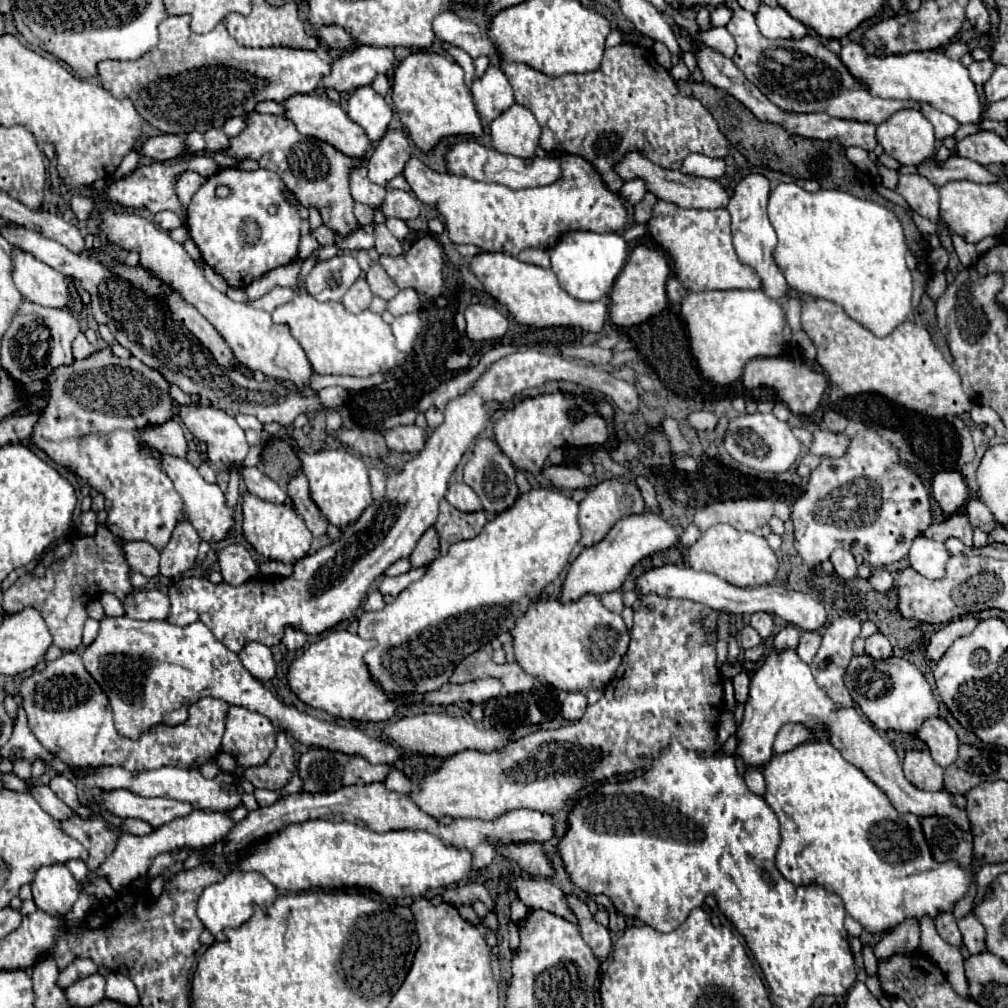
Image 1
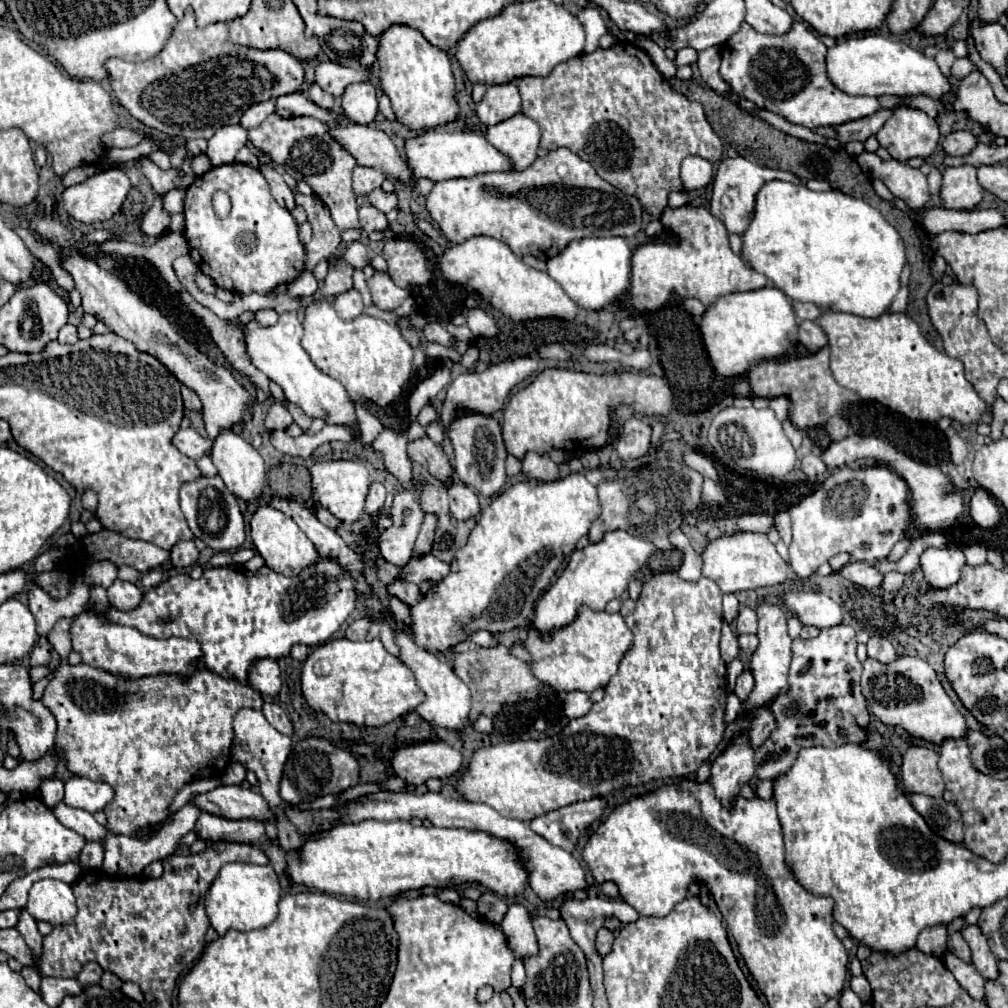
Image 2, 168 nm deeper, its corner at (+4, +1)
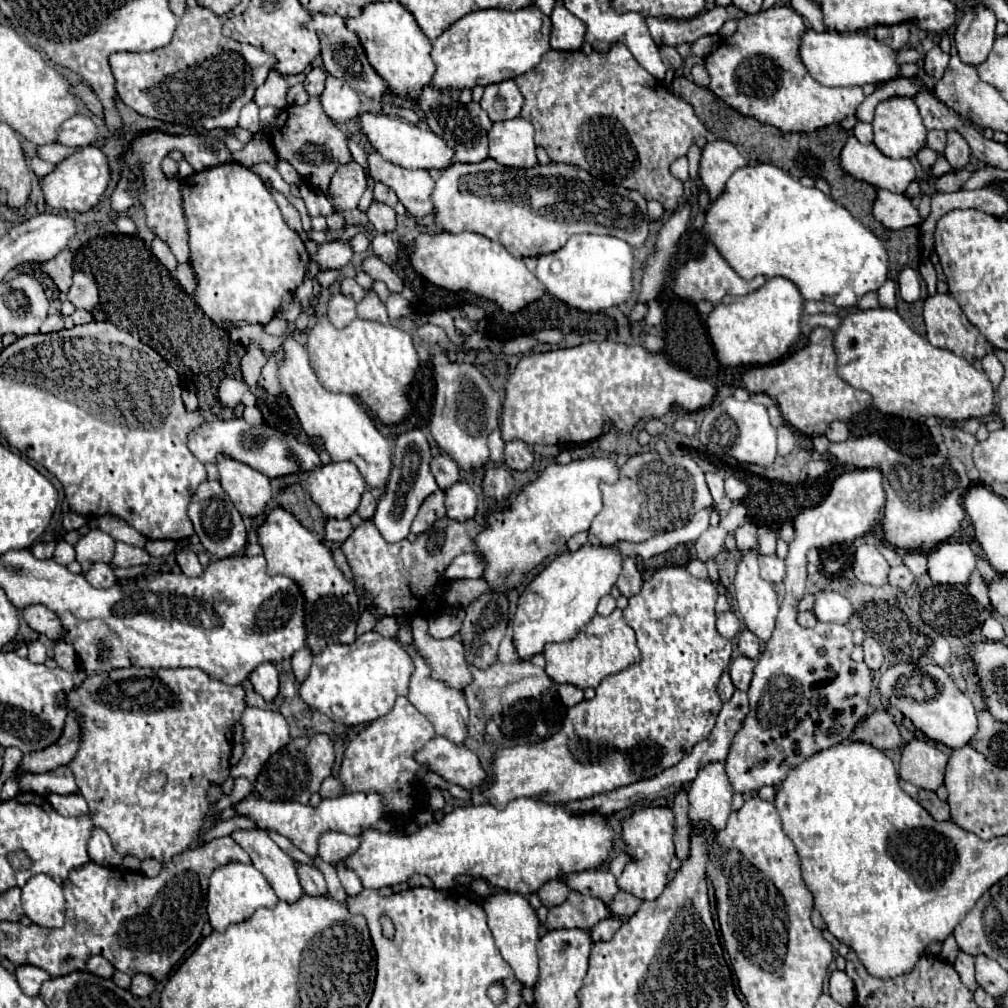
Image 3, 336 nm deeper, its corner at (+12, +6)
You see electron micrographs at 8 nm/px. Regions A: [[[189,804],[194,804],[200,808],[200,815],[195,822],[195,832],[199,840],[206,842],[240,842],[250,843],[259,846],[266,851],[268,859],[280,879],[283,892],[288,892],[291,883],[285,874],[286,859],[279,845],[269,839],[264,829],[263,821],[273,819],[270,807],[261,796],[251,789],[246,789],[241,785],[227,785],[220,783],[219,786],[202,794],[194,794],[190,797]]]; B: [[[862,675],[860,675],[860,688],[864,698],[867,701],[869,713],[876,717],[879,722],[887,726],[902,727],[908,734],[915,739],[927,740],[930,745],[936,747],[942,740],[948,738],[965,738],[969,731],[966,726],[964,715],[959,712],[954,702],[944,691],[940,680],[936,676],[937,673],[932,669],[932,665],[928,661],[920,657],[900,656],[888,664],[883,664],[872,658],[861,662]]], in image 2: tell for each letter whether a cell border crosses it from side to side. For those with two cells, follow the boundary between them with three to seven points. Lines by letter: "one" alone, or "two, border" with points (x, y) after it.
A: two, border (201, 811), (203, 809), (209, 813), (230, 819), (252, 817), (262, 821)
B: one

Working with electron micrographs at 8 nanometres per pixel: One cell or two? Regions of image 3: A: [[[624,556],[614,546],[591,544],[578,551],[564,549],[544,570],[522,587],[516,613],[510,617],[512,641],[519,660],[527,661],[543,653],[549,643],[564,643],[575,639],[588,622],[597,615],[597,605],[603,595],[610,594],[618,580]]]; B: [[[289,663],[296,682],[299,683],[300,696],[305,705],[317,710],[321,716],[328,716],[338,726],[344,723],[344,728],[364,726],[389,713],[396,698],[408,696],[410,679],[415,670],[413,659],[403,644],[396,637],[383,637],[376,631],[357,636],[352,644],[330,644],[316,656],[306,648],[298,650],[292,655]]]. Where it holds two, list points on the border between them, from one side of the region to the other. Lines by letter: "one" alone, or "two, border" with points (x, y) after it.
A: one
B: two, border (313, 656), (307, 675), (299, 684)

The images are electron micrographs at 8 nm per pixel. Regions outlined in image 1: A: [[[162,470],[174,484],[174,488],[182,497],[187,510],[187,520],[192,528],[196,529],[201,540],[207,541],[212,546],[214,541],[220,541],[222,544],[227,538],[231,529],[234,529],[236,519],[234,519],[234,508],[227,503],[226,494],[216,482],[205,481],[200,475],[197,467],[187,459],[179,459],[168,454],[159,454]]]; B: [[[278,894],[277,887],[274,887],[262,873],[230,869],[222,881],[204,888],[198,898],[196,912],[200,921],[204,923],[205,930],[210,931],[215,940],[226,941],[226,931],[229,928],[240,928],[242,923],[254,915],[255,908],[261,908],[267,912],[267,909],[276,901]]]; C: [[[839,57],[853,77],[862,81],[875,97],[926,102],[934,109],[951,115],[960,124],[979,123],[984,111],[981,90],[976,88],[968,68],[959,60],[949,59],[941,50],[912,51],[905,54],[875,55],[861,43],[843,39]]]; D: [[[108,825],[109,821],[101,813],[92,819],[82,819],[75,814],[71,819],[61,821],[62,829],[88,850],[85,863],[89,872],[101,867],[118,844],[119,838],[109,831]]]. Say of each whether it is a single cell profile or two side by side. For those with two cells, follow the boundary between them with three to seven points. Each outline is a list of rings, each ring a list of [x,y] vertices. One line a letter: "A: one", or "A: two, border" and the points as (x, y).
A: one
B: one
C: one
D: one

